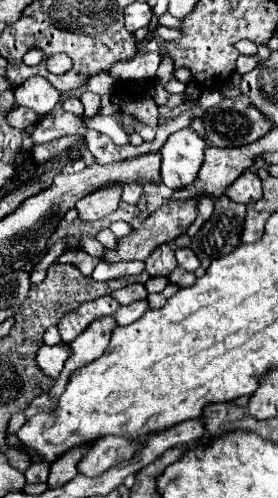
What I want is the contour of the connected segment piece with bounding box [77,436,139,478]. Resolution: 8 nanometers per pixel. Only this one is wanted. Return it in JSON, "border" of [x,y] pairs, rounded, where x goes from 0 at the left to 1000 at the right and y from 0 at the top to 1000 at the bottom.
{"border":[[[378,876],[371,884],[349,884],[342,896],[299,912],[299,920],[277,932],[277,948],[299,956],[363,956],[399,936],[421,936],[428,928],[471,924],[500,892],[457,892],[435,876]]]}

